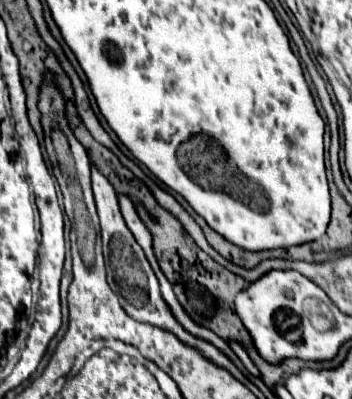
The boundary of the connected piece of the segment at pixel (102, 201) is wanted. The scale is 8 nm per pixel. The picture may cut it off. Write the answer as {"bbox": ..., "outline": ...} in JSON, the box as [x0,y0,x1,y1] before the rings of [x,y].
{"bbox":[92,168,230,368],"outline":[[[92,168],[92,188],[94,188],[94,198],[96,198],[96,208],[98,208],[98,216],[100,216],[100,230],[102,230],[102,248],[104,248],[104,260],[106,260],[106,274],[108,274],[108,284],[112,288],[114,294],[120,296],[120,306],[124,308],[124,312],[128,316],[132,316],[134,320],[142,322],[142,324],[150,324],[156,328],[162,328],[166,332],[172,332],[178,340],[182,340],[186,346],[192,346],[194,350],[200,350],[204,354],[206,360],[210,360],[212,364],[220,366],[220,368],[230,368],[230,360],[212,344],[194,338],[192,334],[188,334],[186,330],[182,330],[182,326],[174,320],[174,316],[170,314],[166,302],[160,298],[158,292],[158,280],[142,252],[142,248],[136,244],[134,236],[128,232],[120,208],[118,208],[118,196],[116,192],[112,192],[112,184],[108,184],[108,180],[104,176],[100,176],[100,172],[96,172],[96,168]]]}

